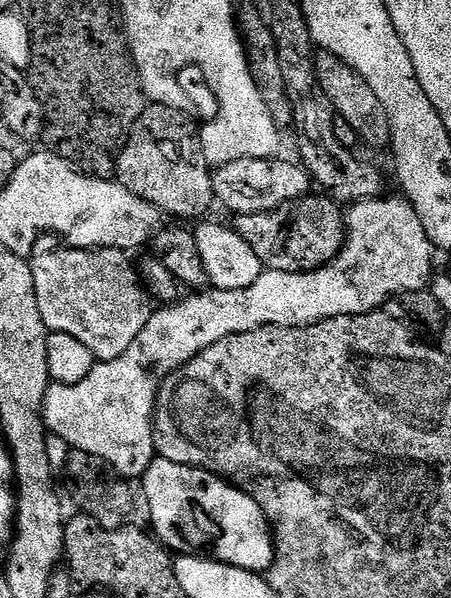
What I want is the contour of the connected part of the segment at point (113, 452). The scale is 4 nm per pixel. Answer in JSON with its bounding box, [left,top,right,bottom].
[42,195,434,479]

